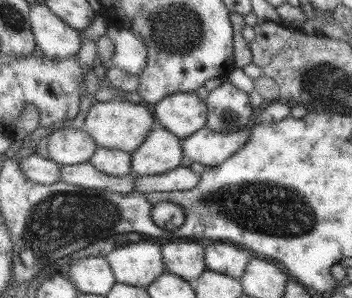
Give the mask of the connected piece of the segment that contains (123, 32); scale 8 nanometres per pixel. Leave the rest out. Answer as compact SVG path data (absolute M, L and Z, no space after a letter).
M108 25L106 33L114 51L112 59L102 64L105 70L115 66L129 74L139 74L145 68L146 44L130 30L115 25Z

